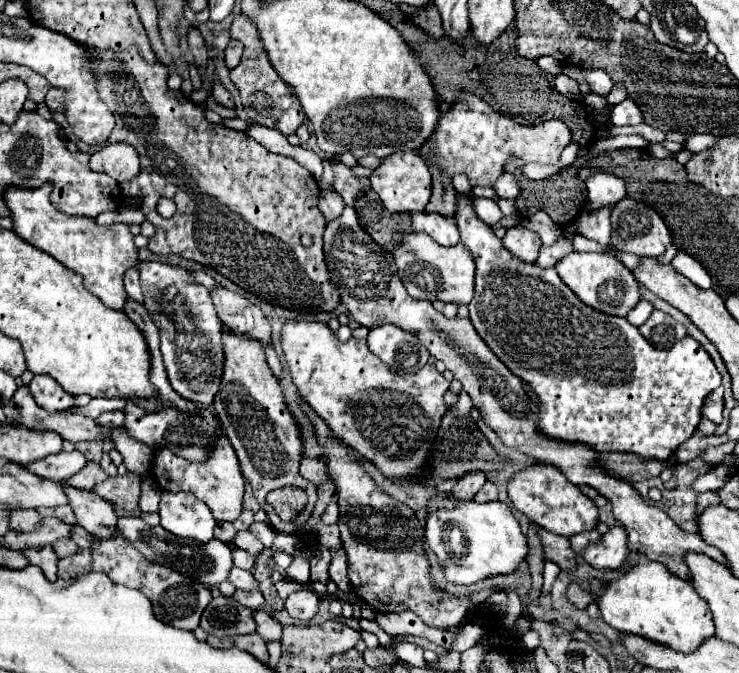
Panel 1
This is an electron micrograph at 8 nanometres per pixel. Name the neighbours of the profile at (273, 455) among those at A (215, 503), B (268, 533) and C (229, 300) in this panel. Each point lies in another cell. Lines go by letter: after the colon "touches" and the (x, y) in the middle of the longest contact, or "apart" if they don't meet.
A: touches (235, 454)
B: touches (272, 526)
C: touches (243, 336)

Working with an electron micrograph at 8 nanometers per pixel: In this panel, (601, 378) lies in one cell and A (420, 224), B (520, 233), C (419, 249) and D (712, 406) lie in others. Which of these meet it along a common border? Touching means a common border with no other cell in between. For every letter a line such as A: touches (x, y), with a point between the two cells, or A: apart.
A: touches (457, 228)
B: touches (514, 254)
C: touches (474, 269)
D: touches (706, 397)

